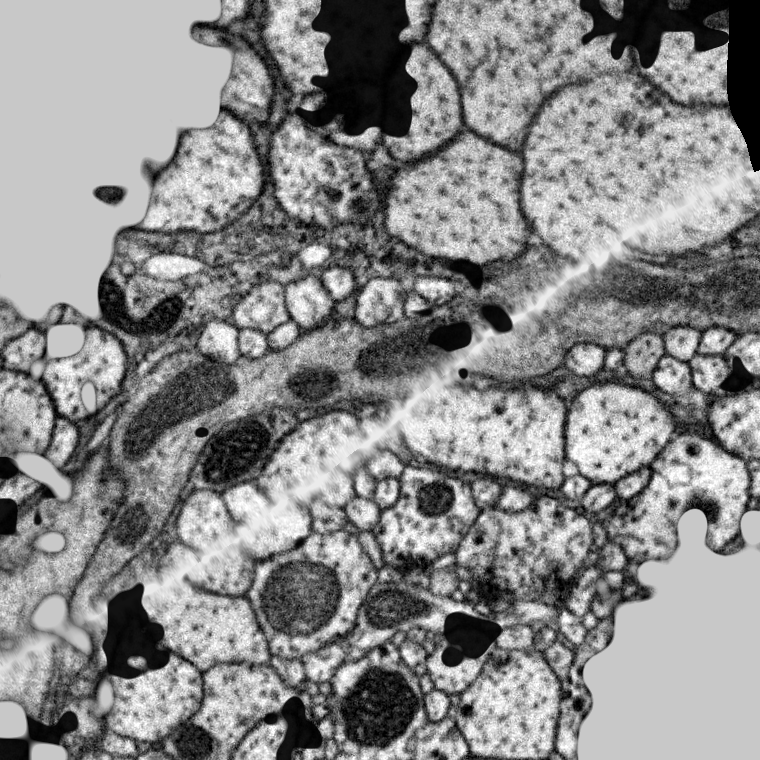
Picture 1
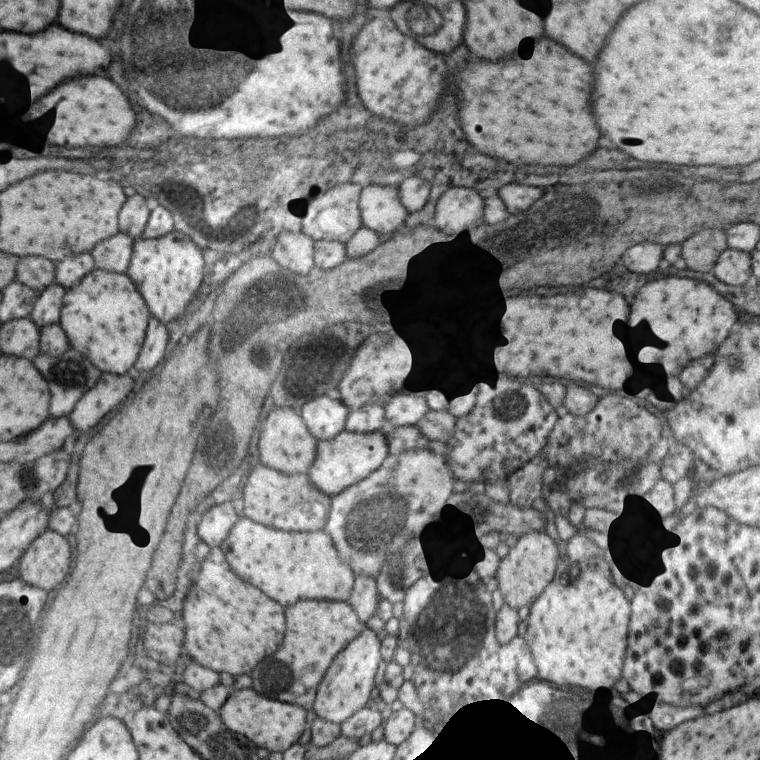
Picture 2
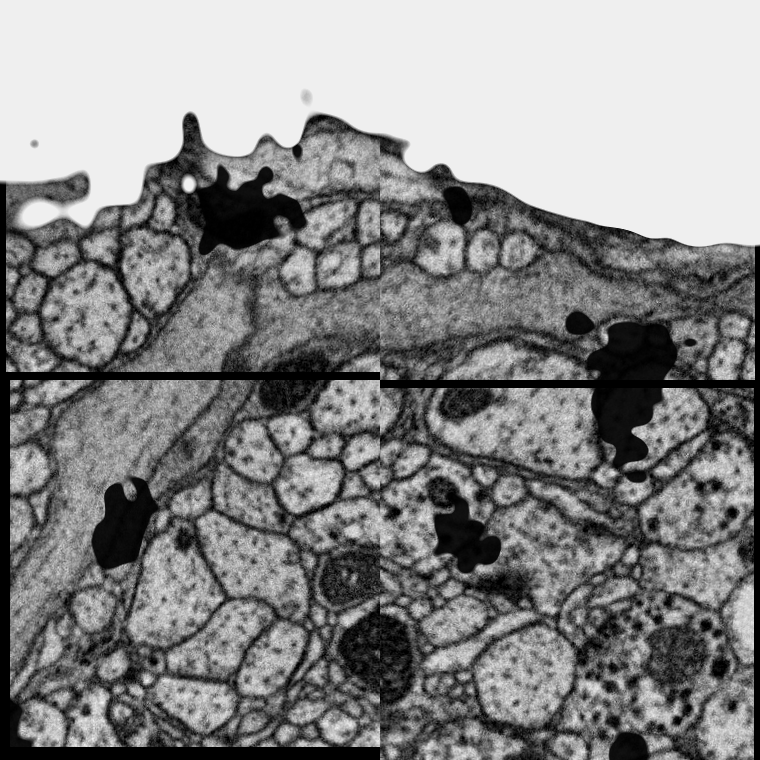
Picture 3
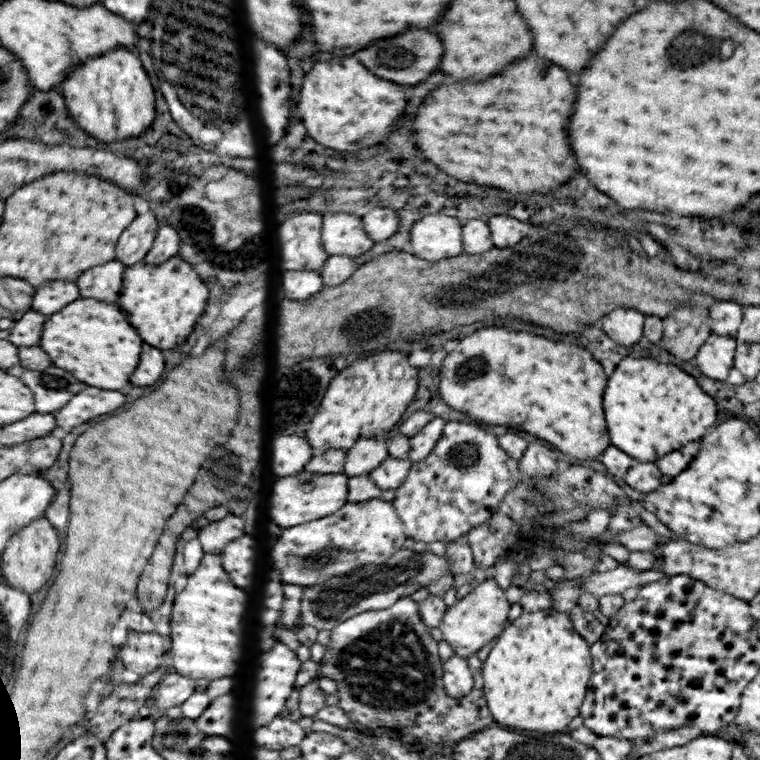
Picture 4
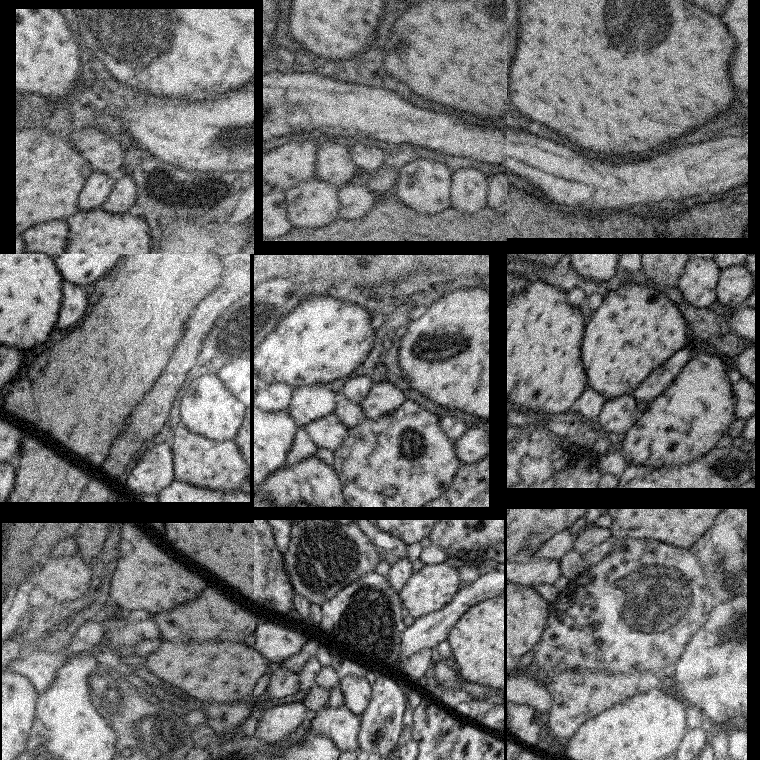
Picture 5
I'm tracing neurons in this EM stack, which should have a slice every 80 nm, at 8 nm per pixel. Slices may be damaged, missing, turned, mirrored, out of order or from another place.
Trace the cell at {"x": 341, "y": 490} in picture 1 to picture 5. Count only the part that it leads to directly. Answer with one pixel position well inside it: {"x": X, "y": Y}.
{"x": 311, "y": 402}

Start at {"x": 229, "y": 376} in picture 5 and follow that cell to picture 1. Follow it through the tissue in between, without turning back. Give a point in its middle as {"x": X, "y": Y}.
{"x": 245, "y": 503}

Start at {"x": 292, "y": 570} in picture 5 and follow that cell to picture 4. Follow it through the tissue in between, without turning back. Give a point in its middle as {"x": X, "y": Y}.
{"x": 373, "y": 588}

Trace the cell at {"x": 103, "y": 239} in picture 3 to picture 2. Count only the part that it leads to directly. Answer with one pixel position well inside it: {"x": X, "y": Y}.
{"x": 114, "y": 255}

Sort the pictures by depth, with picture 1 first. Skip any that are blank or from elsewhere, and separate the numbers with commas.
1, 2, 4, 3, 5

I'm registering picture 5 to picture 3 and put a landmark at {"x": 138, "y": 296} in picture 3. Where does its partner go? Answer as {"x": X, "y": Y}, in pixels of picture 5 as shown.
{"x": 72, "y": 269}

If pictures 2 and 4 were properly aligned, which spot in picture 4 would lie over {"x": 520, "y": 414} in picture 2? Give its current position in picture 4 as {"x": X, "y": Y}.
{"x": 483, "y": 463}

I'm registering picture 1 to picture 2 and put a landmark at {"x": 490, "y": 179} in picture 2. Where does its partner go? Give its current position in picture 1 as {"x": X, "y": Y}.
{"x": 403, "y": 271}

